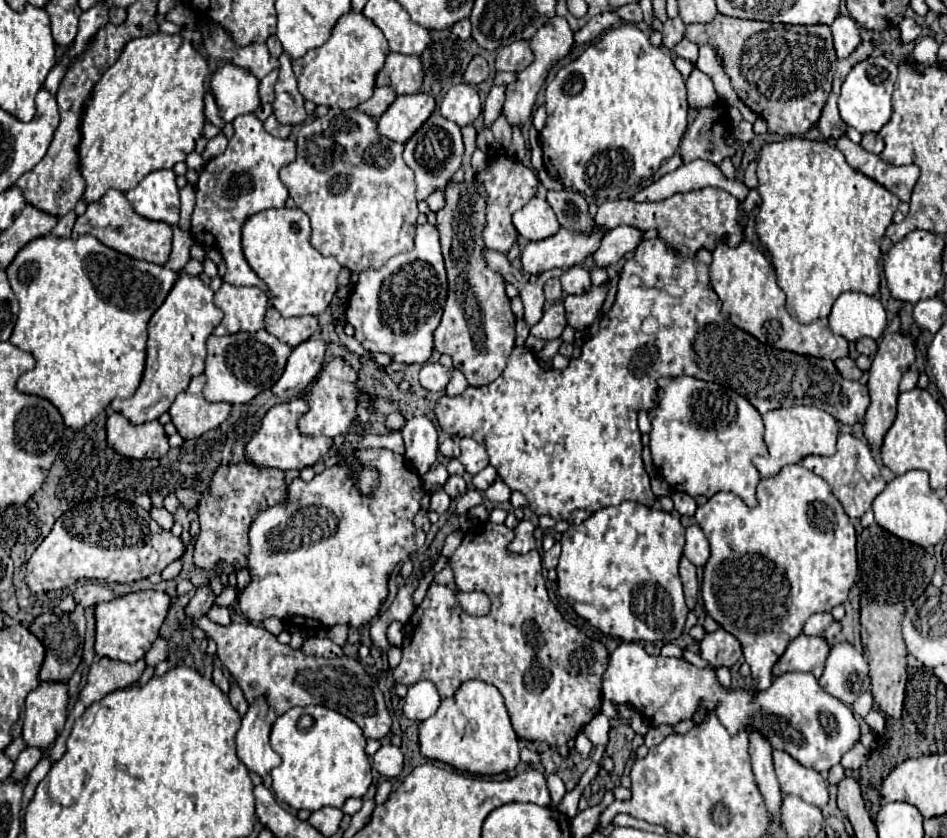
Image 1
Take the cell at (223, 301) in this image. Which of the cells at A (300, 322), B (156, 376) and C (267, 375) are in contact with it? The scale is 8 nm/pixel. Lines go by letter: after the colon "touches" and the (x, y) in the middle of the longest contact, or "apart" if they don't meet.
A: touches (264, 315)
B: touches (216, 305)
C: touches (253, 331)

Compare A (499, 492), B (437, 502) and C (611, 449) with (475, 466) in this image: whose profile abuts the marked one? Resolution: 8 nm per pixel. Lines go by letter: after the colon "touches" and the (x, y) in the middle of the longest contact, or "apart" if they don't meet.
A: apart
B: apart
C: touches (479, 443)

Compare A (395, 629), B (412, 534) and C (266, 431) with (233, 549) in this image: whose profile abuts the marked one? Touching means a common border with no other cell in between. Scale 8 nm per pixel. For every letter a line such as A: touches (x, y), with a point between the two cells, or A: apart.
A: apart
B: touches (255, 518)
C: touches (263, 468)

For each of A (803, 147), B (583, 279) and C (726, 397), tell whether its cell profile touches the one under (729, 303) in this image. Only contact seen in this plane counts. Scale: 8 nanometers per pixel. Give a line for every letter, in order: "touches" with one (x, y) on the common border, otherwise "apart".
A: touches (785, 294)
B: apart
C: apart

